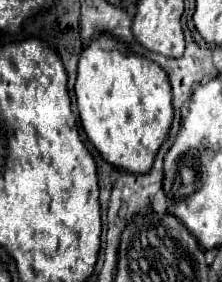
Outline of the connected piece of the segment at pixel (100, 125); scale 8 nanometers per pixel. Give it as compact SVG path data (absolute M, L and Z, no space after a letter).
M100 35L100 39L92 39L78 57L74 91L82 127L100 155L110 165L128 173L148 173L172 123L172 89L168 75L150 59L142 59L130 51L120 39Z

